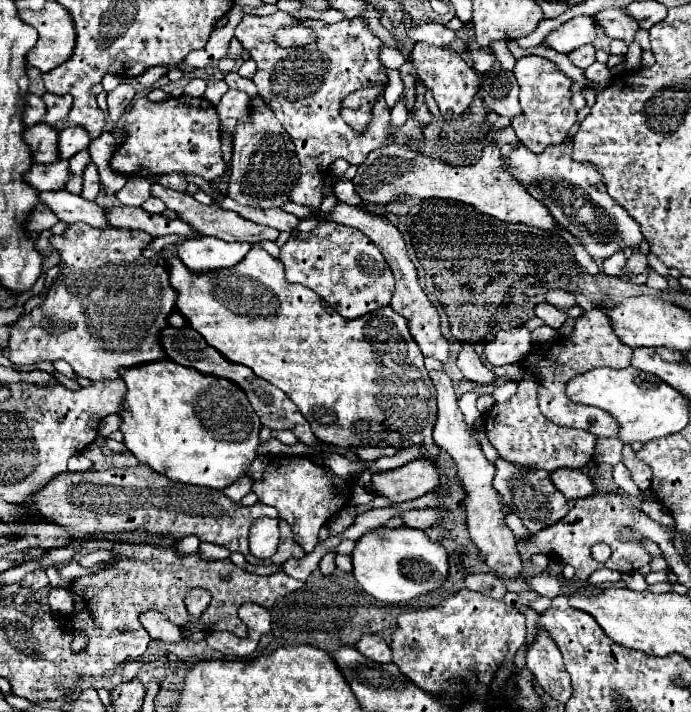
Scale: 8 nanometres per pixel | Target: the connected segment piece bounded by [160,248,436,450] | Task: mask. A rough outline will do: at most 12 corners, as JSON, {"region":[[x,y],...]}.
{"region":[[262,248],[176,308],[336,446],[436,448],[390,306],[344,320]]}

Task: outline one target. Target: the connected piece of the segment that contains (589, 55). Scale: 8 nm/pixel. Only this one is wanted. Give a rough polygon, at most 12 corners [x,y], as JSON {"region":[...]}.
{"region":[[592,44],[580,46],[568,58],[578,68],[596,62]]}

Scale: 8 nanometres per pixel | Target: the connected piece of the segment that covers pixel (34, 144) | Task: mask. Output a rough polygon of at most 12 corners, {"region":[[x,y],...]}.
{"region":[[50,124],[24,130],[38,164],[60,160],[58,130]]}

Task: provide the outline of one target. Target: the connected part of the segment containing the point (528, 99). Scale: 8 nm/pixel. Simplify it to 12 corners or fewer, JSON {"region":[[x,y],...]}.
{"region":[[542,56],[516,60],[524,114],[512,120],[532,152],[576,122],[572,80]]}

